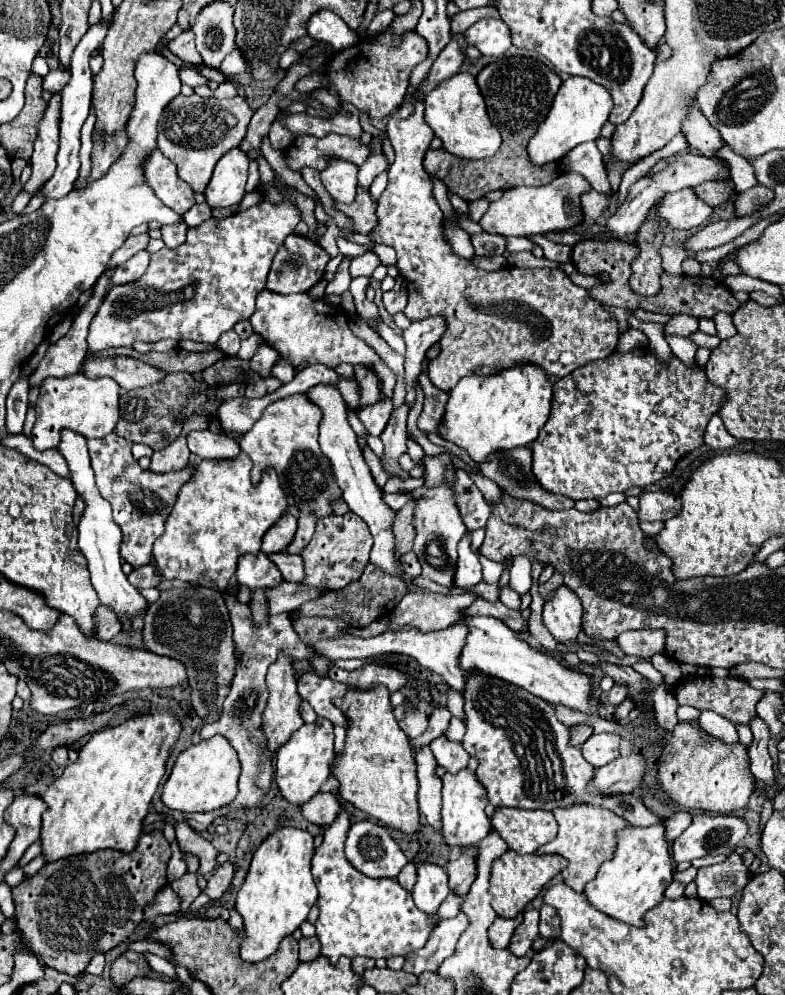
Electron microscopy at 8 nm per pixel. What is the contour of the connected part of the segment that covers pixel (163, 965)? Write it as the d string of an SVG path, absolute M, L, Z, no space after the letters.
M145 954L145 960L149 962L149 966L155 970L155 972L159 972L159 974L163 974L163 976L169 976L169 978L177 978L175 976L175 968L167 962L167 960L163 960L163 958L159 958L159 956L155 956L155 954Z

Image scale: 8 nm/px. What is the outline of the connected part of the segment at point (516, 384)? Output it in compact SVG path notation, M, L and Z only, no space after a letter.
M519 364L489 378L467 376L449 392L437 434L463 448L473 462L481 464L497 450L513 450L535 442L549 418L551 396L549 378L533 364Z

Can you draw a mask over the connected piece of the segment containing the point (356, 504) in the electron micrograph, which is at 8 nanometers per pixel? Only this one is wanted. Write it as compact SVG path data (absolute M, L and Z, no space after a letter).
M315 386L309 392L309 398L323 410L323 422L319 426L319 444L323 454L331 460L335 478L339 482L339 488L343 490L343 500L347 502L349 510L355 512L359 518L363 518L371 530L371 536L375 540L371 548L371 562L381 566L383 570L391 574L403 574L403 566L395 560L393 556L393 534L391 534L391 522L395 518L395 512L383 502L383 490L375 484L365 460L363 452L357 446L357 438L353 428L347 422L347 412L345 412L345 402L335 386Z

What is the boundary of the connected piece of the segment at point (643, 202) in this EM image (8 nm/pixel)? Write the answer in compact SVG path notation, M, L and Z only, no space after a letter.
M673 154L673 162L657 172L657 174L649 174L649 176L643 176L641 180L637 180L631 188L629 188L629 194L625 198L625 202L619 206L619 210L609 218L607 222L607 232L613 234L613 236L627 236L627 234L635 234L643 220L647 218L651 206L655 206L665 194L671 194L671 192L677 192L681 188L689 188L689 186L697 186L701 182L709 182L709 180L715 180L715 170L719 170L719 166L725 166L723 162L707 162L707 158L699 158L699 156L691 156L691 154L685 154L685 156L679 156L679 154Z

